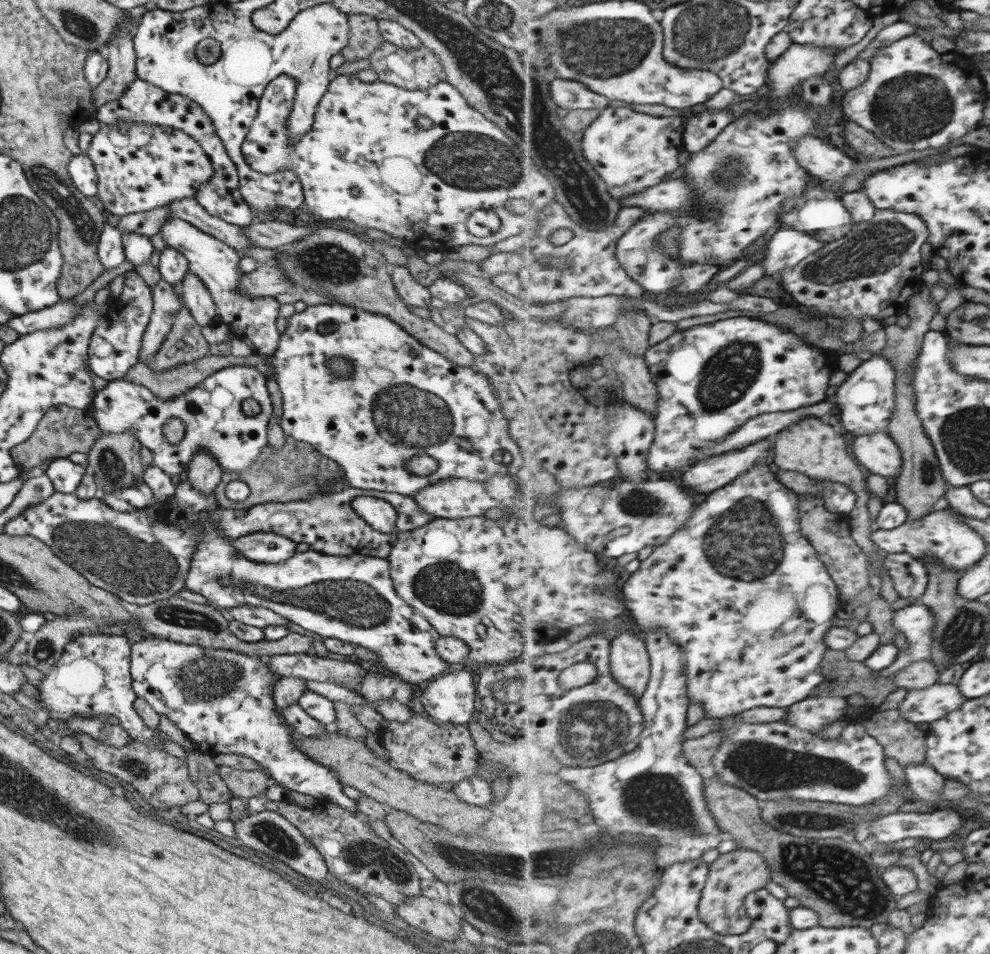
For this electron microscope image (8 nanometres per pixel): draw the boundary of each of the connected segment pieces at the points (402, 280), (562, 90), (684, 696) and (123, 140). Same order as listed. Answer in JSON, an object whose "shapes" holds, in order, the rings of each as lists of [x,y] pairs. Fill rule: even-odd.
{"shapes":[[[[393,264],[393,273],[390,277],[392,285],[398,297],[404,302],[405,306],[415,306],[415,308],[423,308],[429,302],[430,294],[427,288],[419,285],[409,275],[407,268],[402,264]]],[[[561,78],[552,79],[551,94],[553,100],[567,110],[577,110],[577,108],[601,108],[605,110],[609,106],[606,96],[597,94],[589,90],[588,86],[575,80],[565,80]]],[[[663,629],[644,634],[643,641],[649,649],[652,664],[650,683],[640,698],[643,714],[646,716],[646,731],[642,734],[639,748],[625,756],[600,765],[580,766],[576,763],[569,768],[562,768],[558,777],[575,786],[586,797],[590,814],[594,822],[603,830],[597,836],[605,835],[619,838],[621,834],[644,834],[653,836],[658,842],[656,863],[658,867],[667,868],[675,863],[698,860],[709,850],[721,844],[718,822],[710,811],[706,799],[703,776],[695,770],[685,755],[683,734],[687,730],[687,710],[690,697],[688,692],[688,674],[682,646],[674,641]]],[[[101,122],[99,131],[90,138],[86,155],[96,173],[97,198],[115,216],[153,210],[172,200],[193,199],[194,192],[213,176],[210,160],[200,144],[184,132],[158,124]]]]}

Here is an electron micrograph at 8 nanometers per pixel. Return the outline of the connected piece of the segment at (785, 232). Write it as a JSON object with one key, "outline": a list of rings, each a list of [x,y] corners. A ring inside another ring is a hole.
{"outline":[[[779,228],[766,244],[765,256],[761,263],[765,269],[764,275],[779,284],[780,275],[784,271],[802,263],[825,244],[821,239],[801,229]]]}

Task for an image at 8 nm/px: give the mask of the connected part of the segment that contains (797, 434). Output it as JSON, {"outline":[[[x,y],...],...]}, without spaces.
{"outline":[[[805,418],[803,422],[797,424],[799,430],[793,430],[793,428],[787,428],[783,430],[779,436],[777,436],[777,442],[775,442],[775,458],[771,458],[771,464],[776,468],[783,468],[783,470],[797,470],[797,472],[803,472],[811,478],[823,478],[833,482],[840,482],[850,486],[857,494],[859,505],[858,509],[850,514],[850,522],[857,540],[864,542],[862,546],[865,550],[872,552],[877,550],[877,544],[872,547],[871,535],[875,523],[871,522],[871,516],[869,516],[869,510],[867,510],[867,502],[871,500],[872,496],[869,496],[867,492],[867,485],[865,484],[864,470],[861,470],[859,462],[849,454],[849,446],[847,446],[847,440],[843,434],[837,434],[833,430],[833,426],[829,424],[823,424],[819,418]]]}

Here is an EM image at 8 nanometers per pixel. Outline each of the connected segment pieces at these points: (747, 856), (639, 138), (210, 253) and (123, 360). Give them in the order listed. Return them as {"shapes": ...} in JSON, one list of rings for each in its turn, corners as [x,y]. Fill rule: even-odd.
{"shapes":[[[[736,849],[720,856],[710,865],[710,876],[703,889],[702,899],[698,906],[699,914],[711,929],[722,935],[741,935],[750,930],[754,923],[747,914],[743,902],[749,892],[764,889],[772,881],[772,874],[766,857],[748,849]]],[[[607,108],[585,130],[583,152],[607,183],[609,193],[621,201],[662,183],[663,178],[679,168],[677,156],[685,148],[686,119],[687,116],[657,117],[629,108]]],[[[180,218],[165,219],[158,232],[166,248],[181,252],[188,262],[188,270],[207,287],[213,299],[216,314],[219,316],[218,322],[225,324],[228,331],[235,338],[241,339],[241,342],[244,342],[253,353],[259,356],[271,356],[276,349],[280,335],[275,329],[275,318],[278,316],[280,304],[269,296],[246,296],[236,290],[237,279],[243,274],[237,267],[241,256],[236,250]]],[[[135,269],[125,270],[122,291],[108,304],[103,319],[95,326],[87,343],[88,367],[103,381],[123,377],[138,362],[142,334],[152,313],[152,290]]]]}

